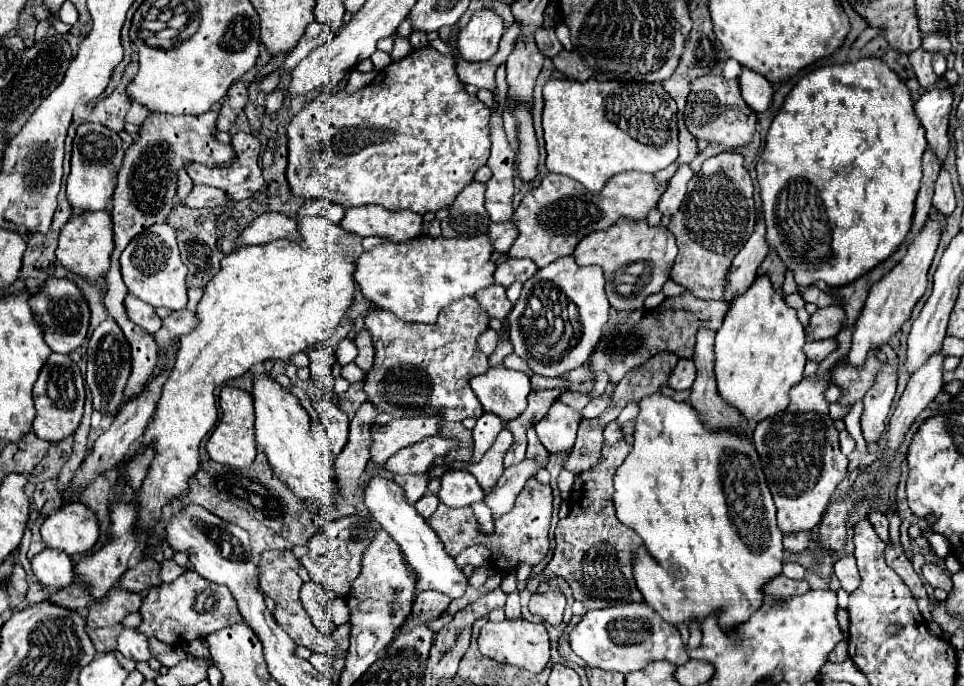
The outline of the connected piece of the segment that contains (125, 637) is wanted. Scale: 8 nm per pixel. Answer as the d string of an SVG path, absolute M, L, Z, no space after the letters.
M123 627L117 639L117 651L123 657L129 657L133 661L149 661L149 639L137 631L137 627Z

